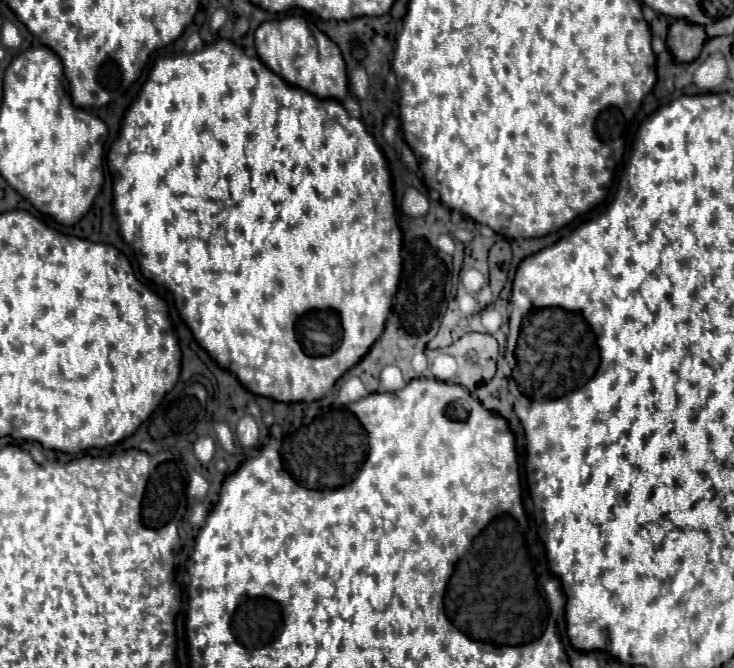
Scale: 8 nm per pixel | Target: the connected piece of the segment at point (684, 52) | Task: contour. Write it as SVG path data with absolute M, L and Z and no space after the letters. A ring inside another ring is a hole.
M676 20L670 26L666 44L674 54L676 62L692 62L700 56L702 46L706 42L706 30L700 24L692 24L688 20Z

